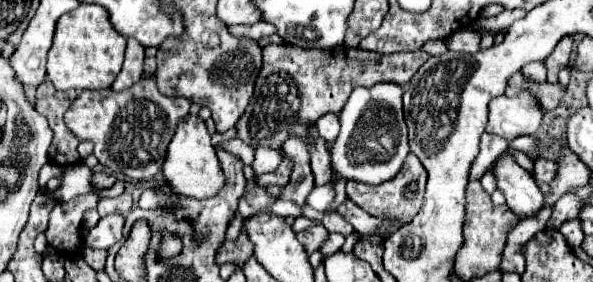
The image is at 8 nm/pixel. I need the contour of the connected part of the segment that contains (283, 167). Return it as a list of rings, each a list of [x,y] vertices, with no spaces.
[[[279,150],[281,152],[281,158],[283,158],[283,162],[279,164],[279,168],[275,170],[275,172],[271,172],[271,174],[263,174],[263,176],[259,176],[257,178],[257,186],[259,188],[265,188],[265,186],[269,186],[269,184],[279,184],[279,186],[285,186],[287,182],[289,182],[289,176],[291,176],[291,162],[289,162],[289,156],[285,156],[285,152],[283,150]]]

